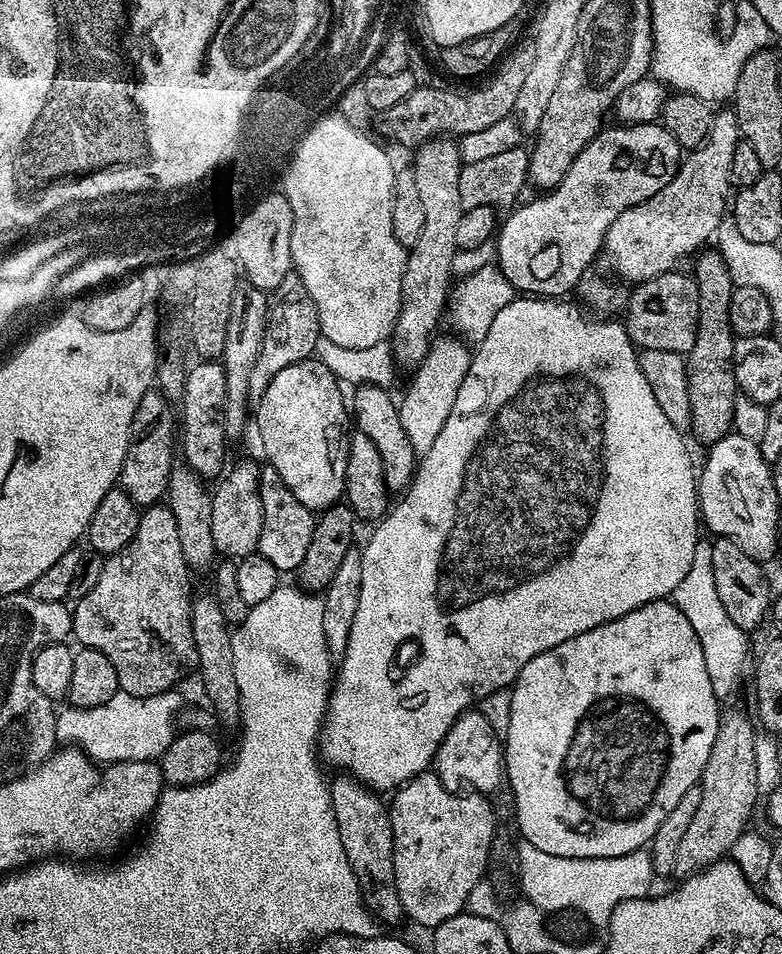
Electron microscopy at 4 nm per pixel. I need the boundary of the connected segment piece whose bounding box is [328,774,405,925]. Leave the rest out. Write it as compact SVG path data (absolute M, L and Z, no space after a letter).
M347 774L337 775L337 780L334 779L331 781L330 787L328 789L328 793L330 794L330 798L332 799L332 809L334 810L334 814L336 815L336 821L338 822L338 834L342 838L342 850L346 850L346 858L350 862L350 866L354 870L354 878L358 878L358 886L362 890L362 898L364 899L364 904L369 910L372 911L373 916L376 917L377 921L381 925L384 924L396 924L399 920L403 921L405 919L404 907L402 906L402 902L398 898L398 894L396 893L394 885L394 842L392 841L392 823L390 822L390 818L388 817L389 805L387 803L384 804L379 800L377 793L373 791L373 789L369 788L367 784L361 784L359 780L356 780L354 777Z

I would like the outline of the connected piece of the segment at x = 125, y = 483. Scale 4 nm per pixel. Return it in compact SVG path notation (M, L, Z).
M149 390L142 398L142 402L138 402L138 410L134 410L124 468L120 471L118 481L119 487L124 489L124 493L137 506L151 506L165 499L168 476L172 473L174 463L172 448L174 452L177 444L178 416L173 405L163 392Z

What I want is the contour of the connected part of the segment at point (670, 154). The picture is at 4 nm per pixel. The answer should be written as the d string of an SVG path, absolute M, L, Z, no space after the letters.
M662 123L615 127L605 127L580 151L578 158L570 162L570 170L566 170L560 184L529 204L513 207L505 220L503 217L494 236L494 260L517 293L531 294L536 298L567 297L567 292L571 288L573 291L585 272L593 267L592 259L601 255L606 230L610 230L614 218L618 218L622 210L630 210L630 206L638 206L638 202L654 198L654 194L658 194L658 190L674 178L682 159L682 149Z

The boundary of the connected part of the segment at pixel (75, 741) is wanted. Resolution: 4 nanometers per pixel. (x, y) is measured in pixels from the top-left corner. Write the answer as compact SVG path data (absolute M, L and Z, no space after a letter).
M118 691L110 702L102 702L102 706L89 708L61 707L56 714L56 739L61 745L75 746L85 752L91 760L103 766L118 762L134 762L135 760L159 761L160 756L170 746L173 736L177 735L176 715L180 712L179 691L163 692L146 698L131 696Z

